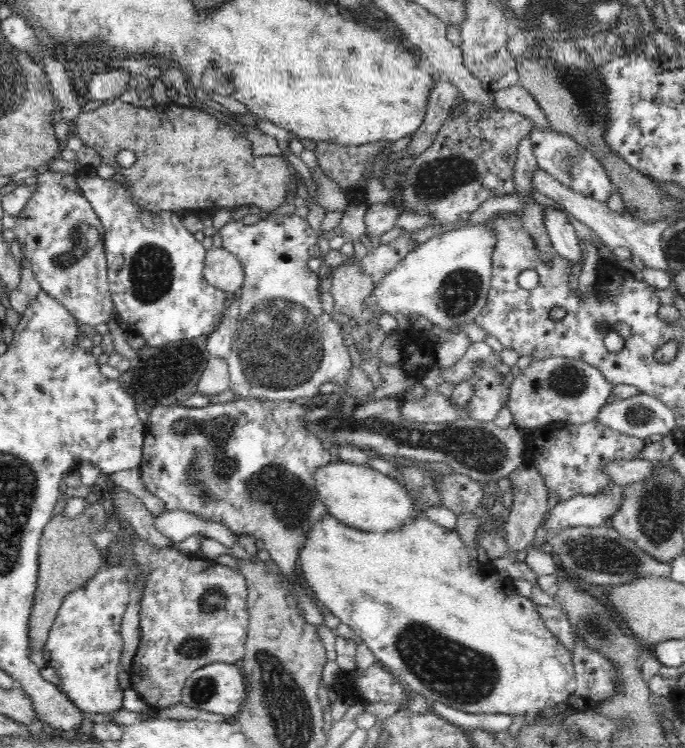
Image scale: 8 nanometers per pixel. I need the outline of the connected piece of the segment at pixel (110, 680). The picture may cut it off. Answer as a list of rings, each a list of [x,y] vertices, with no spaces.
[[[105,558],[84,588],[64,598],[43,648],[45,666],[58,673],[59,689],[84,713],[111,715],[123,707],[118,666],[123,644],[120,625],[131,601],[127,571]]]

